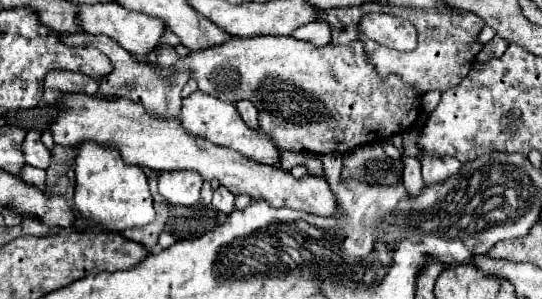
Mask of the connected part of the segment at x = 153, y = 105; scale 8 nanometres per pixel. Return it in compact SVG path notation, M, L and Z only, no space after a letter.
M80 32L80 34L74 34L74 36L66 36L62 34L62 40L68 44L68 46L94 46L98 48L100 52L104 52L114 70L110 76L102 78L100 82L100 90L98 94L101 96L108 96L108 98L130 98L130 100L138 100L144 104L146 110L158 114L158 116L174 116L178 118L178 112L180 112L180 102L182 102L182 88L184 84L190 80L190 72L156 72L146 60L138 60L136 56L132 56L130 52L126 52L124 48L120 48L114 40L106 38L106 36L90 36L86 32Z

